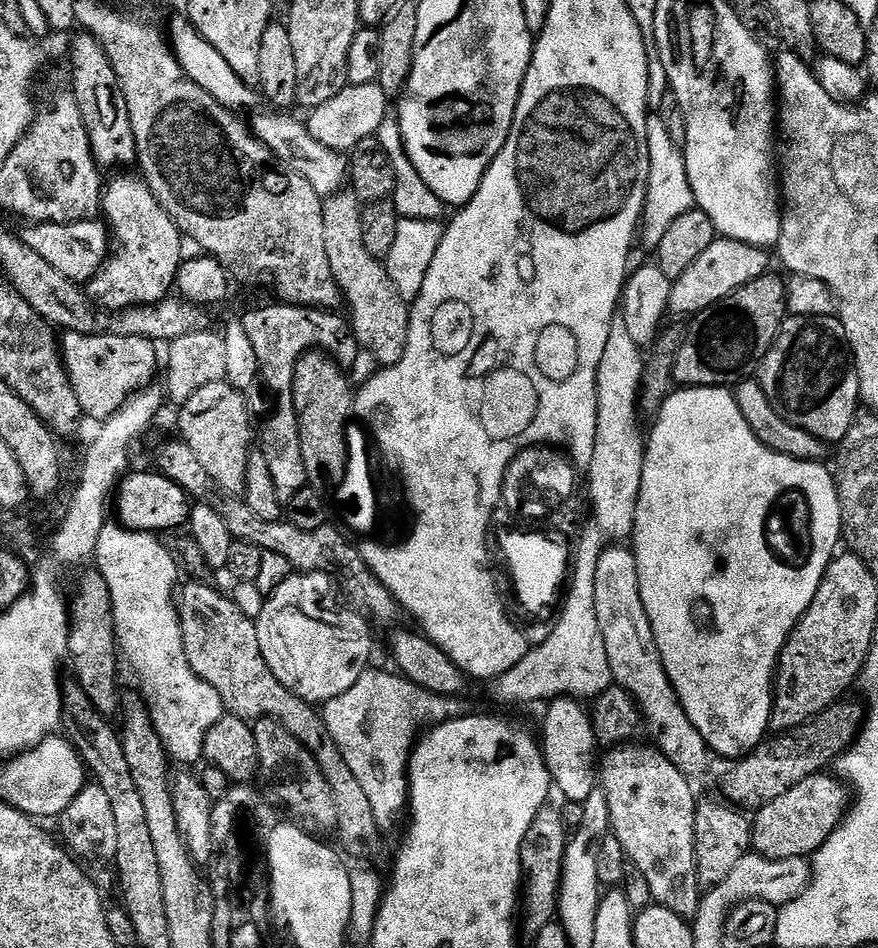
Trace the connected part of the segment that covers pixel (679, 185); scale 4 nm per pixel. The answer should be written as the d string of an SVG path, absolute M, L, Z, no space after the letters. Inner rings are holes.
M659 118L649 119L648 147L646 149L646 191L644 193L644 211L642 227L638 232L639 243L644 243L648 250L655 250L662 242L663 235L671 223L681 214L697 207L696 195L688 181L688 171L684 153L670 138L668 127Z

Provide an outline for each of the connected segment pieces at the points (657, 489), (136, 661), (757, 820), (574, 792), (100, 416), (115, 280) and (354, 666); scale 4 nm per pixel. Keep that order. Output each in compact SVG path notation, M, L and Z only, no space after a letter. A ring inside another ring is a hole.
M684 386L673 391L665 400L664 405L654 417L656 425L652 433L646 436L644 450L644 469L640 474L640 492L636 495L636 517L632 523L630 551L636 559L638 572L638 590L642 594L642 606L646 610L646 618L652 627L656 652L664 663L666 674L698 734L708 744L713 753L720 756L740 758L756 748L765 739L772 718L772 698L774 695L774 673L780 659L780 652L788 636L796 628L796 623L803 618L814 594L818 590L820 580L824 576L823 563L808 572L788 572L788 568L780 568L780 564L772 561L772 556L764 552L764 540L760 540L760 519L764 516L764 508L768 508L768 500L776 496L776 488L784 488L784 484L804 484L808 492L816 499L821 510L826 510L826 516L832 522L839 521L840 503L836 493L836 482L831 471L824 469L823 463L815 460L795 460L792 456L783 456L769 450L764 443L750 430L746 418L736 405L736 397L724 386Z
M116 522L105 523L96 543L94 561L110 590L119 647L148 687L158 734L175 763L177 760L180 766L192 766L188 764L201 763L204 735L225 716L226 709L218 698L218 690L198 678L190 662L186 662L174 599L178 588L176 560L156 540L159 539L153 533L133 532Z
M817 774L802 778L796 786L786 790L780 798L755 809L752 821L752 845L755 855L771 860L798 860L811 857L825 844L832 829L846 812L846 788L835 775Z
M557 697L550 703L544 718L542 730L542 751L544 764L551 774L555 789L570 800L582 804L596 787L594 775L594 760L592 764L592 748L597 745L595 732L589 713L582 710L579 701L571 697Z
M64 332L62 340L62 363L72 384L80 405L86 405L86 416L95 422L111 418L125 402L137 392L147 389L156 372L156 348L153 341L146 338L126 338L125 336L101 336L93 339L92 373L88 376L89 337L77 332ZM88 388L92 391L92 401L88 404Z
M143 179L107 181L102 192L102 216L110 229L114 247L99 272L86 284L86 296L95 307L118 314L124 308L134 308L142 304L157 304L173 291L176 275L180 272L180 240L182 233L176 223L166 214L166 210L154 198L154 194Z
M321 572L293 574L282 582L282 586L278 586L278 590L274 590L272 596L265 599L262 614L255 620L258 646L262 646L262 658L266 658L270 670L274 670L274 678L278 678L286 690L313 706L323 706L354 686L354 682L369 667L368 659L372 656L369 621L355 607L352 609L340 604L339 599L341 597L334 591L332 577L324 576Z

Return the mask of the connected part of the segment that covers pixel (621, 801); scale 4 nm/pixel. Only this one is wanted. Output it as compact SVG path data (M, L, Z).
M624 742L607 749L604 761L598 764L598 786L605 792L609 807L610 832L622 842L626 860L641 870L650 886L653 901L659 907L685 918L695 916L700 905L701 889L696 879L696 847L694 846L694 818L698 797L692 793L689 777L678 771L664 757L659 747L647 748L637 742Z

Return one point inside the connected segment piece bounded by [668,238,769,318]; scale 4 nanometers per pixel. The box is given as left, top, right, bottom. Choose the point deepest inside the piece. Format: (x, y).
(726, 265)

